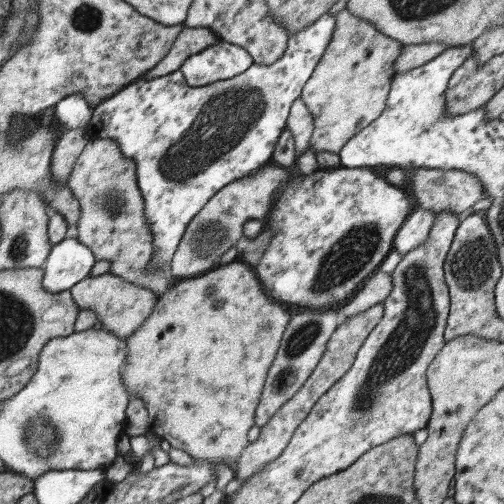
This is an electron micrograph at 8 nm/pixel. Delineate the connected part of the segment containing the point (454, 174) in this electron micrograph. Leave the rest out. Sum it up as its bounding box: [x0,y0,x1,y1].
[404,168,484,215]

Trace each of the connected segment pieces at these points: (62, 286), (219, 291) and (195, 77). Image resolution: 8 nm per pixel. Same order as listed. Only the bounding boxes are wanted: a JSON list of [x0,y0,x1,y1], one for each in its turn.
[[43,235,96,293],[122,261,292,472],[179,40,252,87]]

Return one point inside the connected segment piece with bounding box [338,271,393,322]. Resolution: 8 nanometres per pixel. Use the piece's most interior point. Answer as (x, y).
(377, 287)

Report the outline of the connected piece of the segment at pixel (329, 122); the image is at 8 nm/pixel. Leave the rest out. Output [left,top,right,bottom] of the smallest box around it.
[300,8,403,154]

